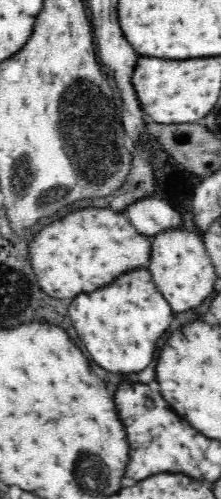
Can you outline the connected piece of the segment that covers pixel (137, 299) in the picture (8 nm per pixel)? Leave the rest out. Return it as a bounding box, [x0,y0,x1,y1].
[69,271,173,375]

